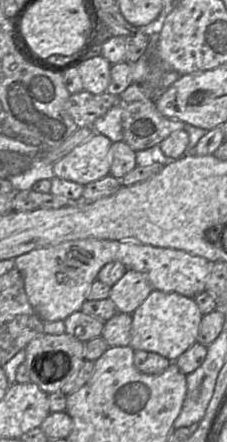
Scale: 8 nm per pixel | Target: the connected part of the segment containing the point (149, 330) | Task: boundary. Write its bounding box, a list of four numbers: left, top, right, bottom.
[130,289,203,362]

